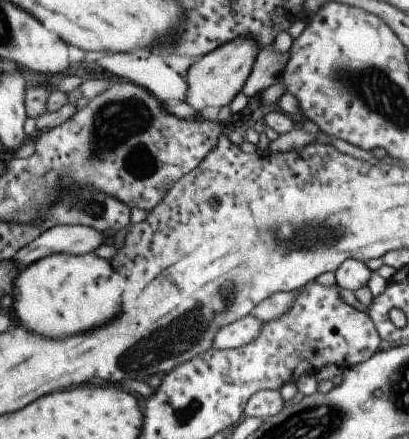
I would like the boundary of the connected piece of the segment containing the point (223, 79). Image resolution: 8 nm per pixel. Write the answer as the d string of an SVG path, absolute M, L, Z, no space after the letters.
M232 39L230 43L224 43L224 47L214 49L212 53L198 59L194 65L190 65L187 71L186 103L195 111L196 116L204 107L221 107L229 104L232 98L242 87L244 79L250 73L250 67L254 63L254 57L258 53L252 39Z

